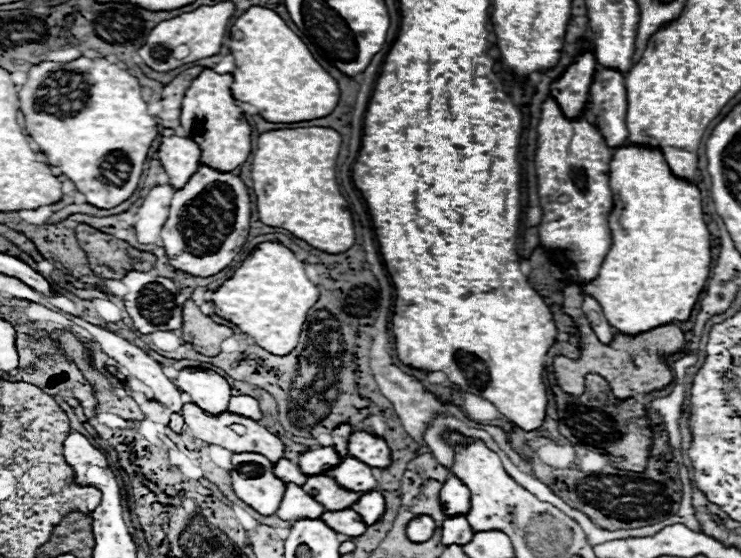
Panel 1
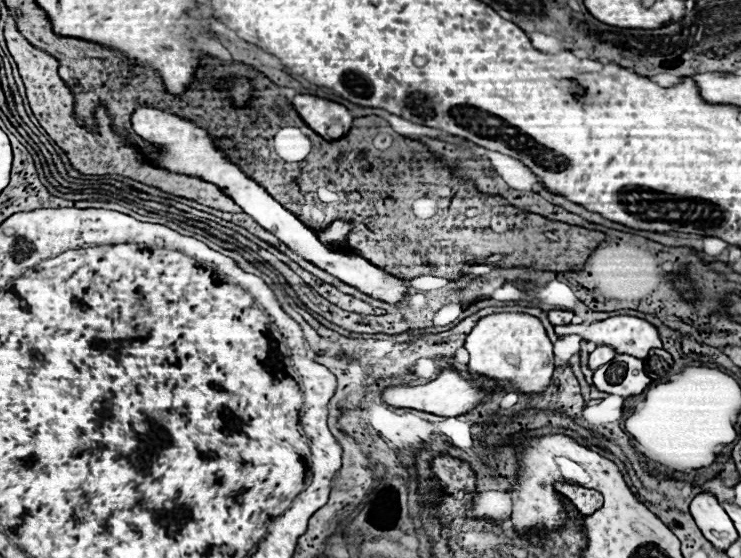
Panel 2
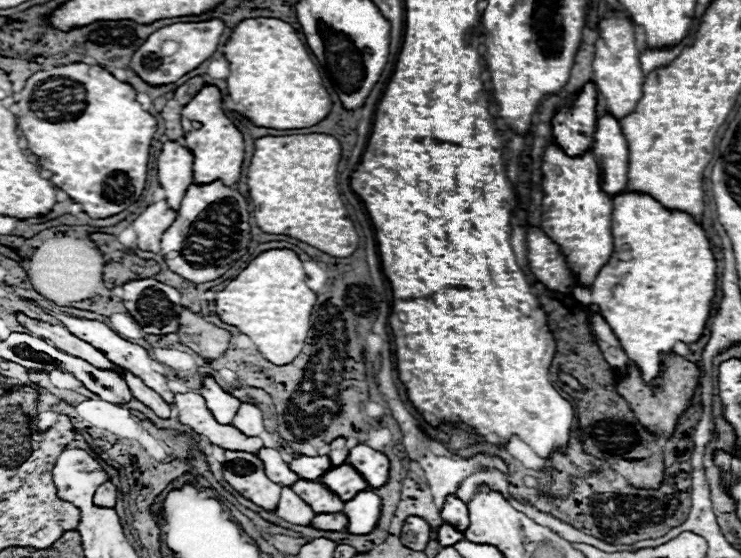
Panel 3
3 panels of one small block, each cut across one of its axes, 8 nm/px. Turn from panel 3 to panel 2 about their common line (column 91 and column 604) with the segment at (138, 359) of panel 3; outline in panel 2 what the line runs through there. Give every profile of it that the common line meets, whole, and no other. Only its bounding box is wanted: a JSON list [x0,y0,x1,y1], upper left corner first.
[554,316,662,360]

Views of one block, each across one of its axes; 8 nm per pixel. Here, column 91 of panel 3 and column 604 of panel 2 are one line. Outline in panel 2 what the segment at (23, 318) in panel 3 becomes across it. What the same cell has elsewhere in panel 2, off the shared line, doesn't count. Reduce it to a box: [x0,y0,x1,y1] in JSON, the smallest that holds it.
[590,346,614,370]

